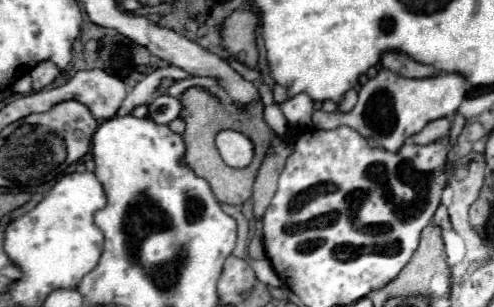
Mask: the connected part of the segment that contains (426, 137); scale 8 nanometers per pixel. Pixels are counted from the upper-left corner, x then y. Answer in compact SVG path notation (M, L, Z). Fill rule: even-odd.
M447 118L433 120L421 132L411 136L411 142L415 142L415 144L433 144L433 142L445 138L449 134L449 128L451 128L451 122Z

